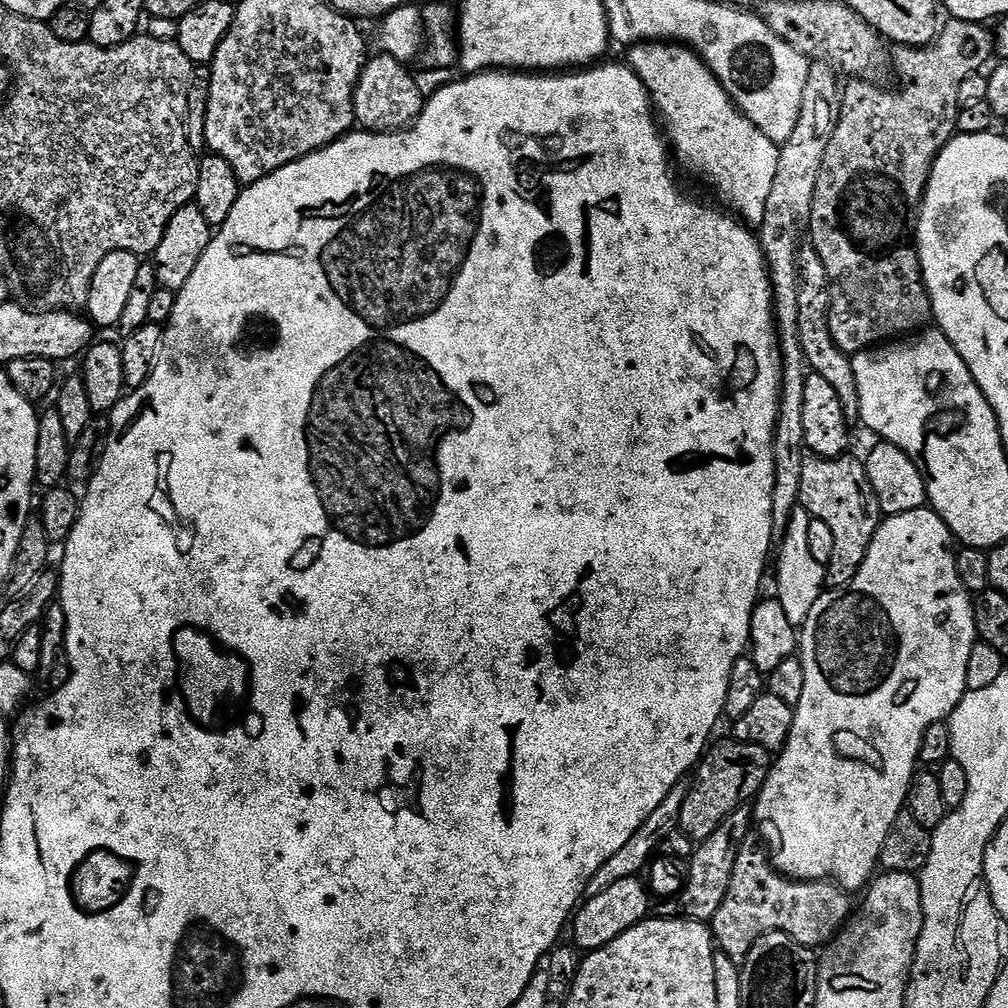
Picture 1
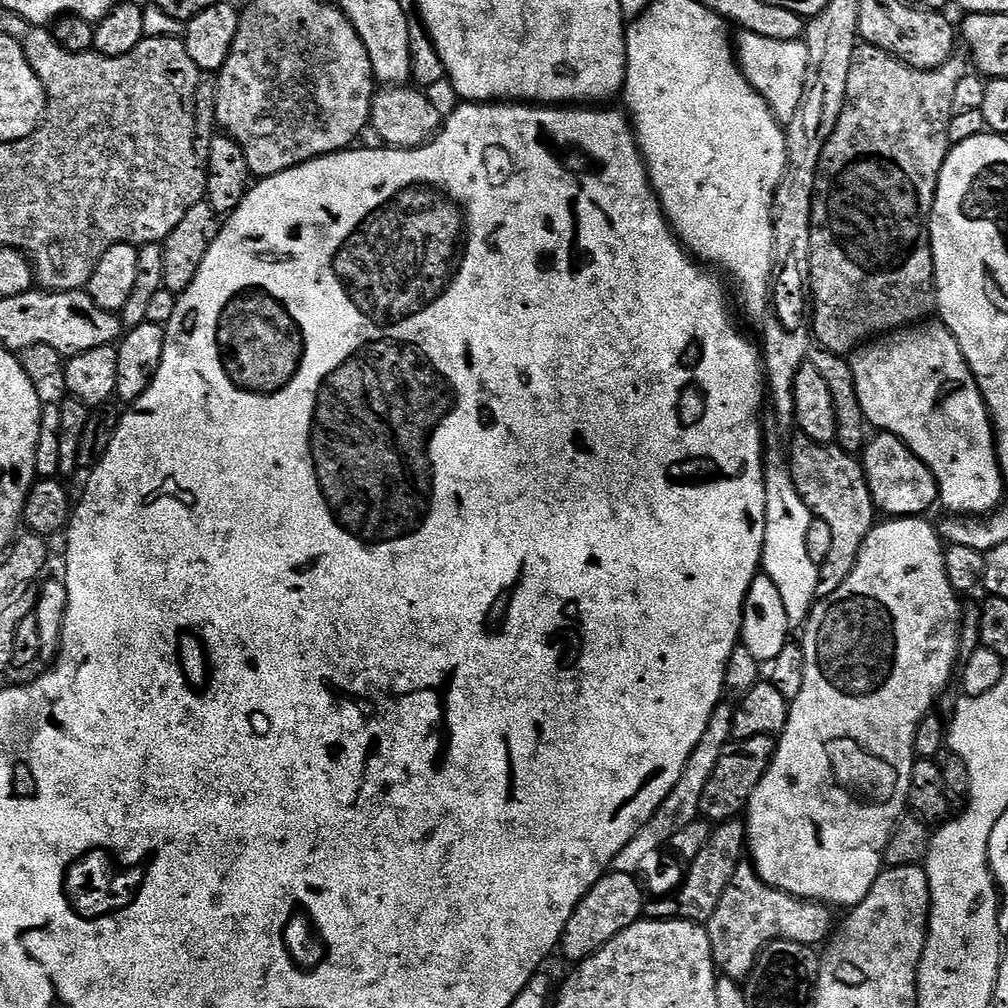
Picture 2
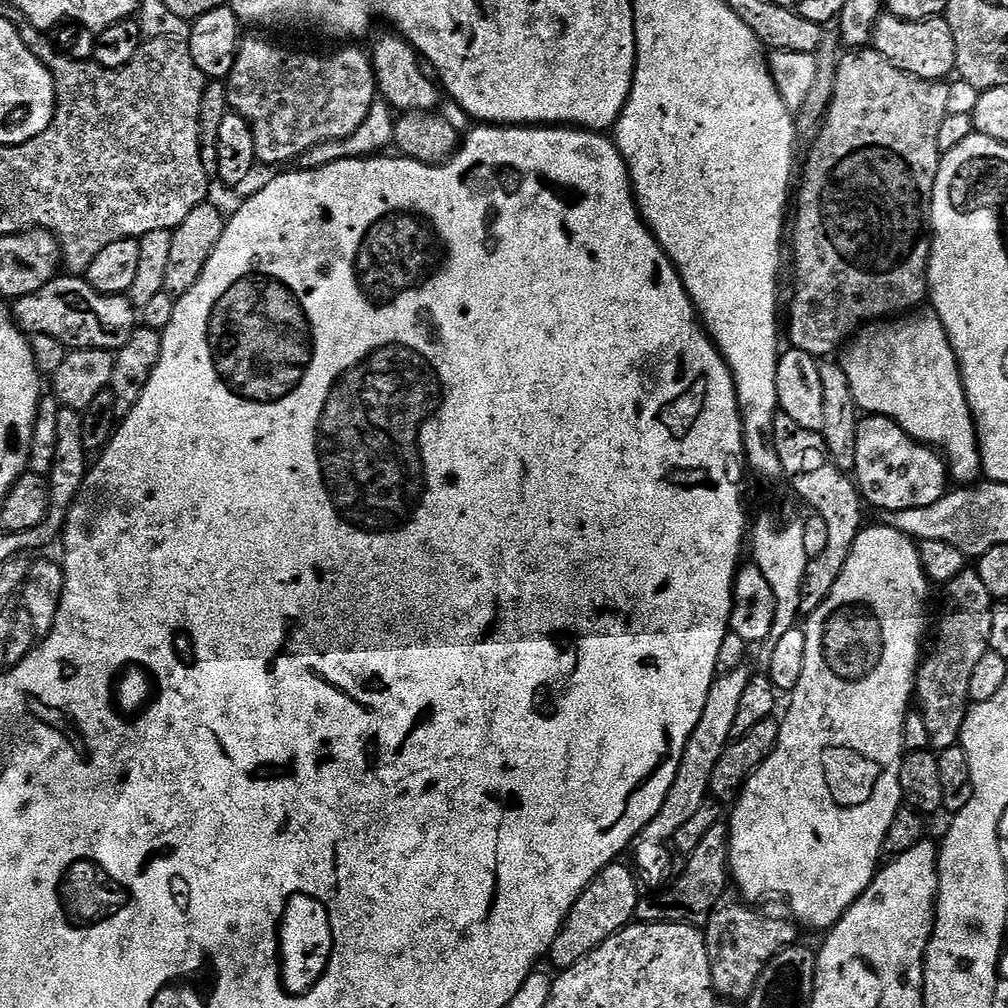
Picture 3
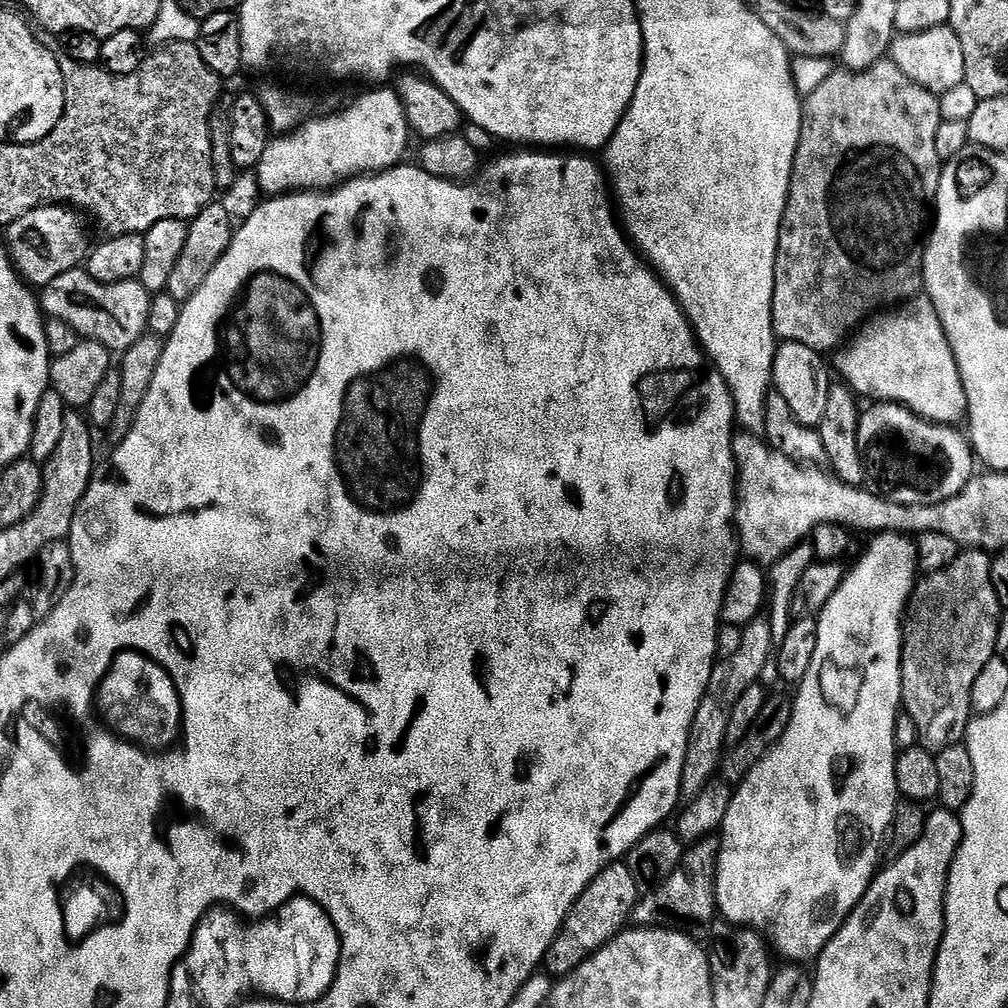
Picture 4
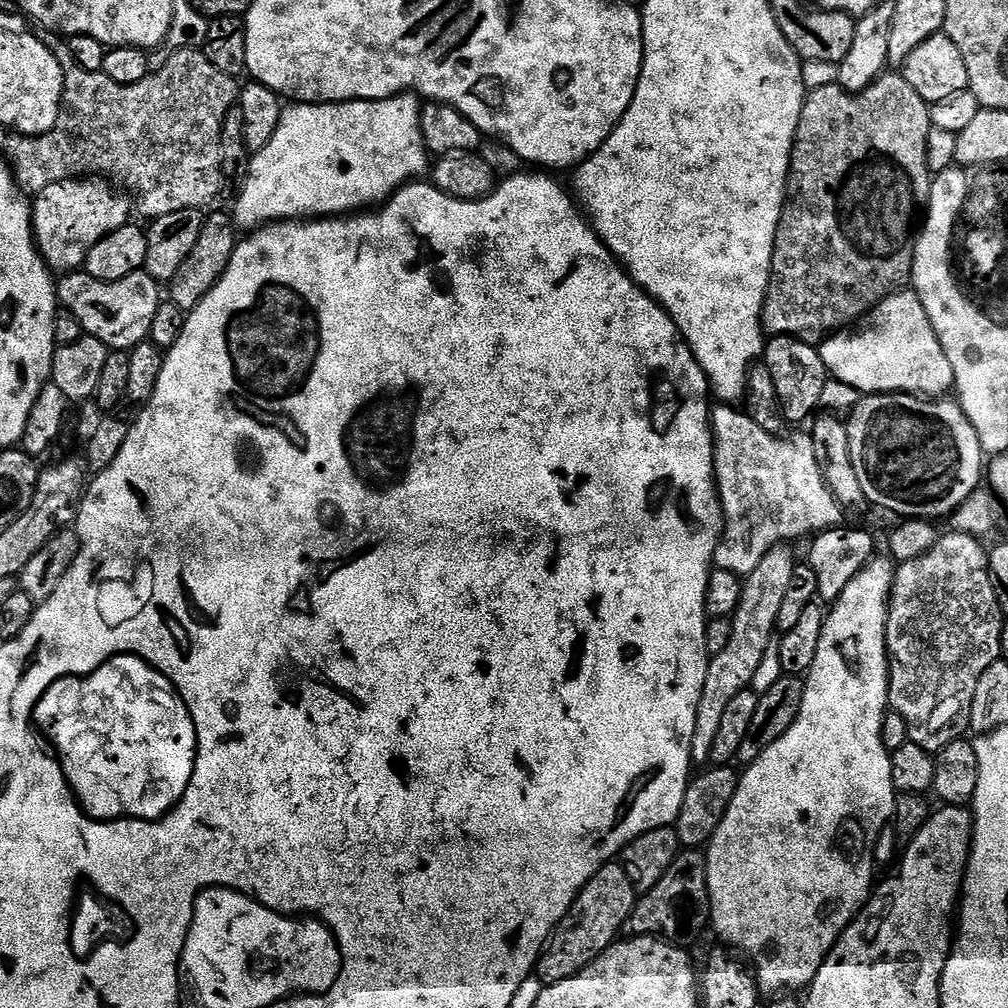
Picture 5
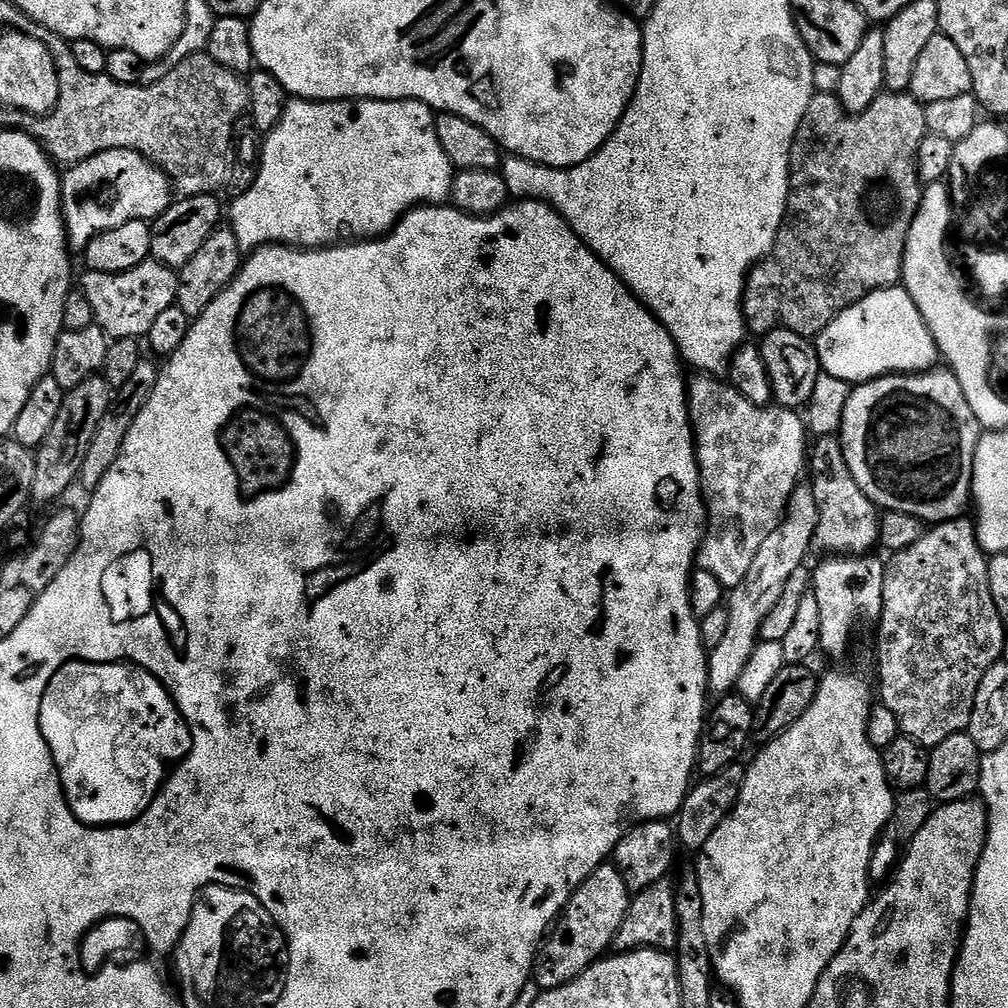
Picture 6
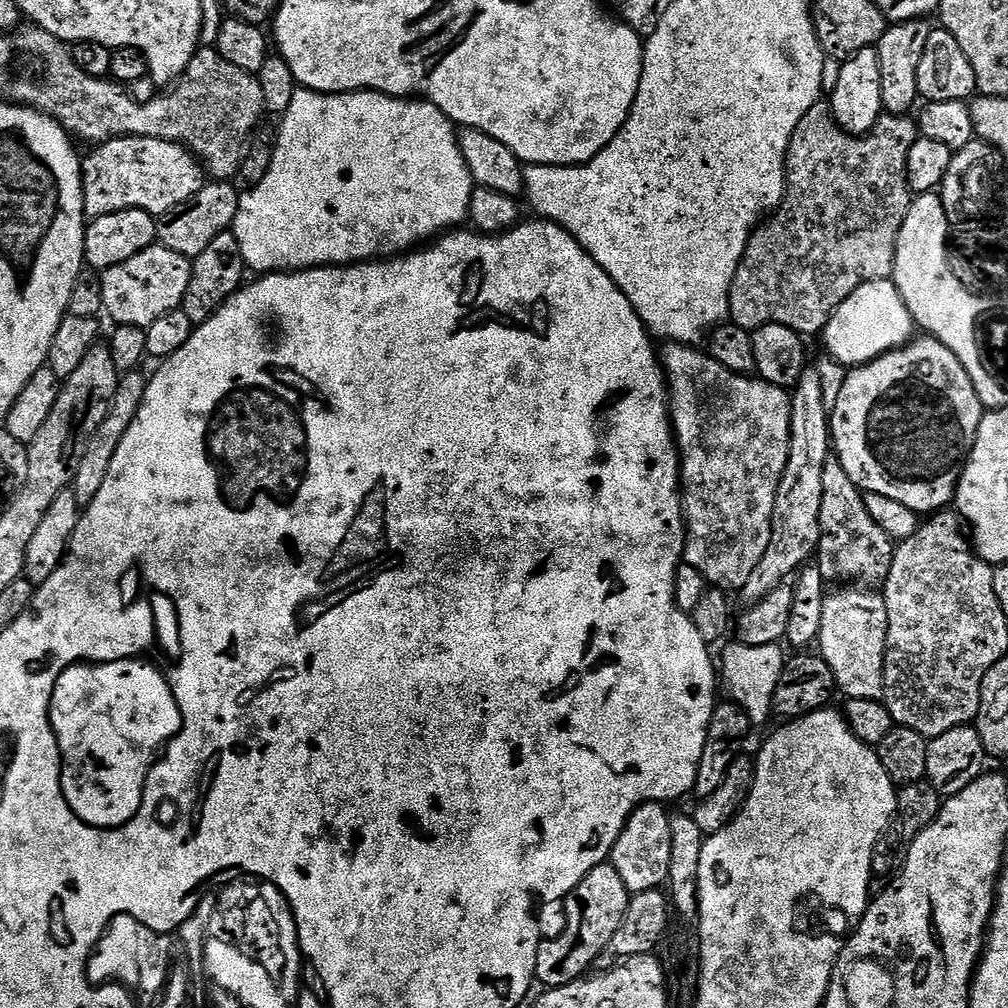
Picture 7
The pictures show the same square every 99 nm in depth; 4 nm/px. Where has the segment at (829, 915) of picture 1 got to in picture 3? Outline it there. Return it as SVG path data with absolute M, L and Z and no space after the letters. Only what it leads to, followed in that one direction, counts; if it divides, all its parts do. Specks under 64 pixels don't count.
M725 895L724 899L718 902L710 922L703 929L704 941L712 964L712 989L717 997L724 999L725 996L728 1000L747 1002L770 958L797 943L797 925L791 919L775 920L772 916L763 916L752 909L755 907L751 903L733 896Z

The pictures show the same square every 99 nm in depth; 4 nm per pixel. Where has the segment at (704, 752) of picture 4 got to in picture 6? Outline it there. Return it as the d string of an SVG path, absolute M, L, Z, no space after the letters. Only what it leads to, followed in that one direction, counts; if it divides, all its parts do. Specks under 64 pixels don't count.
M798 486L794 489L780 524L758 549L754 563L750 565L750 574L746 574L746 578L742 578L742 582L738 582L738 586L727 593L726 607L730 622L726 625L726 635L719 646L714 646L708 652L708 691L713 697L729 695L737 687L742 670L746 669L760 640L766 614L770 614L778 598L782 598L782 590L790 579L790 574L805 567L804 559L807 558L808 551L813 551L819 517L811 487Z

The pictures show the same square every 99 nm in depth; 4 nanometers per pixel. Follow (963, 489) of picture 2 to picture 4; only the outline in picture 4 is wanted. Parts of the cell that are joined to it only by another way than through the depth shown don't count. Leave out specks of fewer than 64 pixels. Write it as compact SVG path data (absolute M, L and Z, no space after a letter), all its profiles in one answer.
M927 294L913 296L911 300L871 317L851 337L850 343L840 354L836 364L844 375L841 376L843 383L847 384L853 393L861 397L873 396L871 399L876 402L903 404L916 416L934 424L956 426L965 419L968 399L964 393L958 362L954 358L954 350L950 350L946 330L942 330L942 318L938 318L938 310L934 310L934 302L930 302Z

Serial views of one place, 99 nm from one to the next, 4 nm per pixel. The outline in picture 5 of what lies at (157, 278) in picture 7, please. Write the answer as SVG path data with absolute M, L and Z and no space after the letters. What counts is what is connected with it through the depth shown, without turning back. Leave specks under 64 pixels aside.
M83 270L59 277L56 294L63 311L74 314L84 335L98 338L109 350L131 350L148 340L150 322L162 303L161 281L146 271L126 274L118 282L102 282Z

